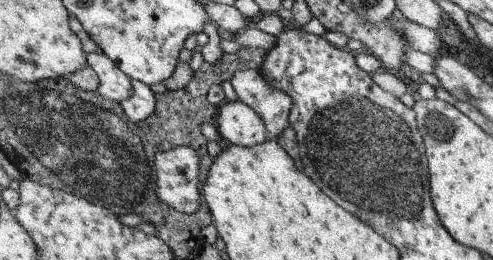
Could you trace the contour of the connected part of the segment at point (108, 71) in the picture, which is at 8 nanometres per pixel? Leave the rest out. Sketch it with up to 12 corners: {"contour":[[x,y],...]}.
{"contour":[[103,52],[86,55],[96,91],[113,102],[132,93],[131,79]]}

